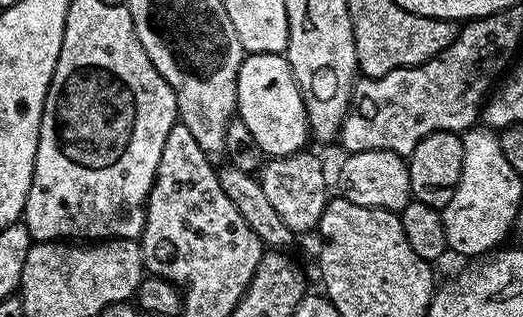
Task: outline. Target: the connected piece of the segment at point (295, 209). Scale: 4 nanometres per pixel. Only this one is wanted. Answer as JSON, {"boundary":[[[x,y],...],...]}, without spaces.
{"boundary":[[[304,149],[295,155],[268,158],[257,175],[261,189],[265,189],[265,197],[269,197],[273,209],[277,209],[281,216],[281,221],[285,221],[285,225],[289,225],[289,229],[296,233],[314,232],[329,202],[323,163],[309,152],[310,150]]]}

